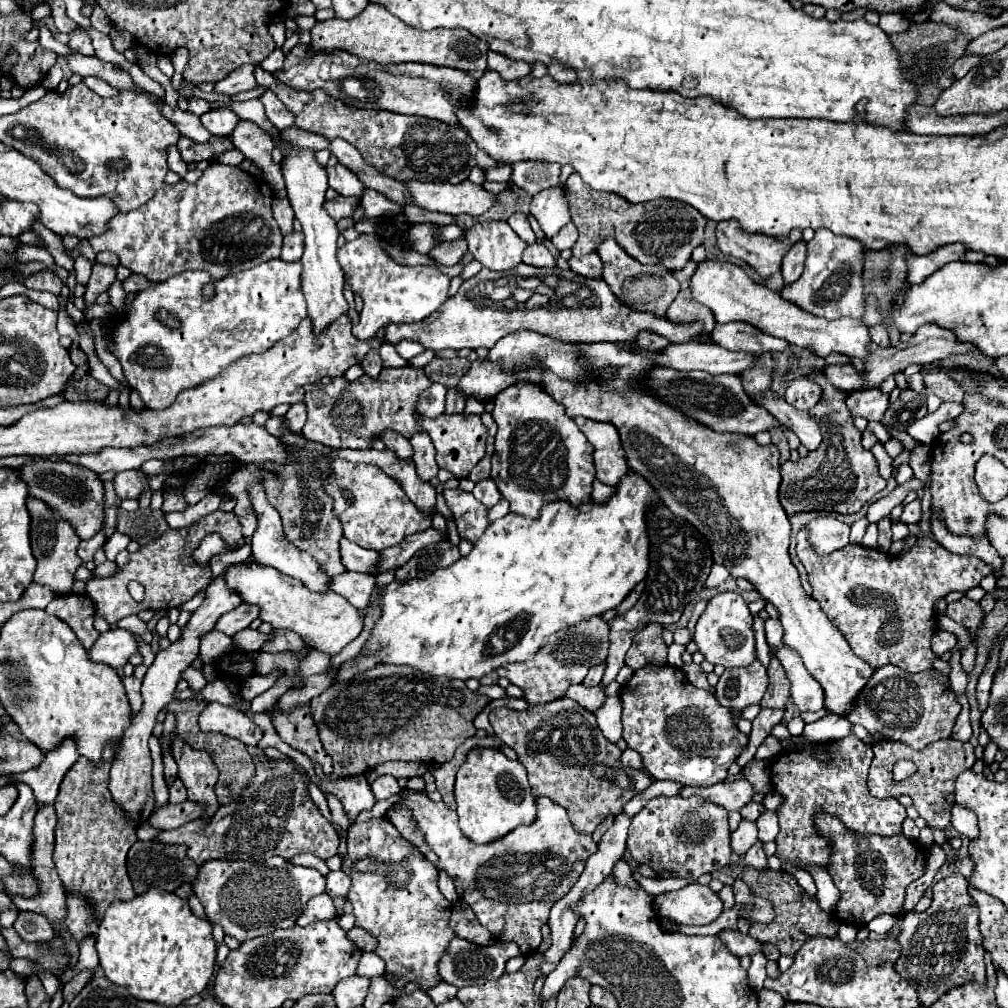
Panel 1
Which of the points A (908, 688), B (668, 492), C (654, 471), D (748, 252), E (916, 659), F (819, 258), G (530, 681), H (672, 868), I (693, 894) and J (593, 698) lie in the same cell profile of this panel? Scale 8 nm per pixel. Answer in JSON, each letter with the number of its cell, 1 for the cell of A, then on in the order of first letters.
{"A":1,"B":2,"C":2,"D":3,"E":4,"F":5,"G":6,"H":7,"I":8,"J":9}

